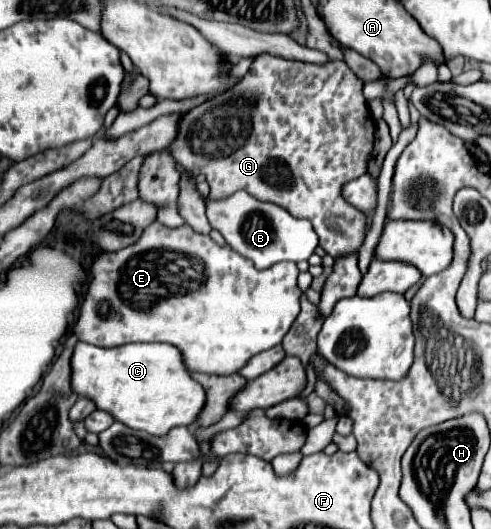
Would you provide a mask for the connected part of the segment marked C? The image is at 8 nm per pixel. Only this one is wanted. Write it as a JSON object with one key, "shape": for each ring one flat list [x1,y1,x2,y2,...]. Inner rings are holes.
{"shape":[[81,341,75,345,71,357,71,389,81,397,91,399,99,411,107,411,115,421,151,435,165,435,171,427,179,425,193,425,205,403,205,391,183,367,179,349,167,343,127,343,107,349]]}

